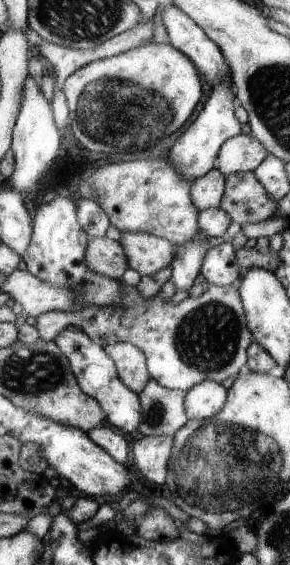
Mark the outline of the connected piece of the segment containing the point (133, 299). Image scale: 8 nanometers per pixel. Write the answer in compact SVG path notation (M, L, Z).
M209 284L201 296L189 296L174 304L170 298L163 298L162 292L154 298L146 298L138 292L137 286L125 285L118 310L94 306L82 312L50 310L38 315L34 326L40 332L40 338L46 341L54 341L65 327L75 327L104 348L113 342L132 343L145 352L151 379L168 389L187 392L204 381L222 384L230 376L236 377L246 364L244 350L253 343L252 333L244 322L241 293L236 286Z

